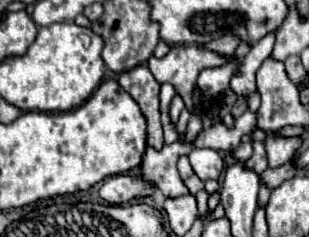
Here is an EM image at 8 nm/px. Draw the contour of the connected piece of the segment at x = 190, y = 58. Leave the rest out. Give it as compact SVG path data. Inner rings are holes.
M172 45L164 57L158 59L152 55L148 59L148 69L158 83L174 85L176 93L184 99L186 109L198 113L200 109L196 109L192 101L192 87L198 73L206 67L220 67L228 61L234 61L234 57L220 57L218 53L212 53L200 45Z

